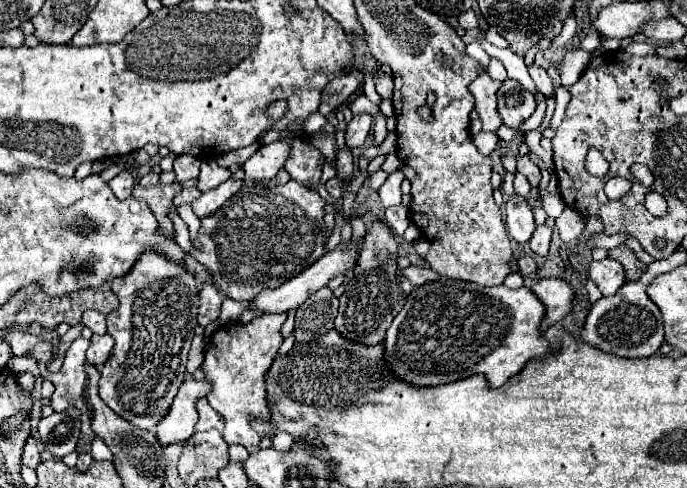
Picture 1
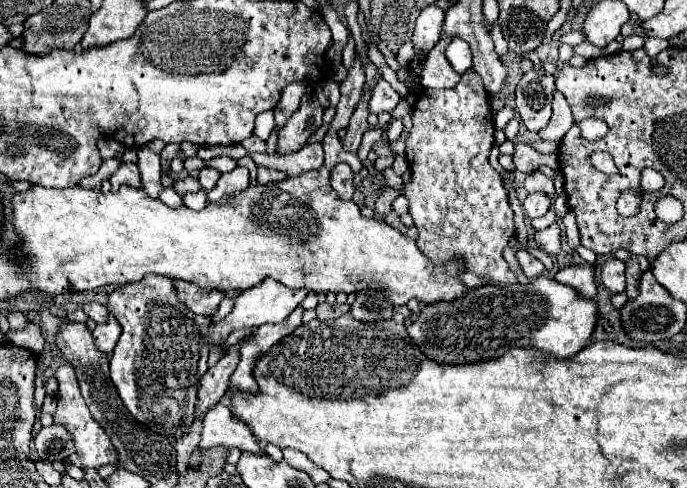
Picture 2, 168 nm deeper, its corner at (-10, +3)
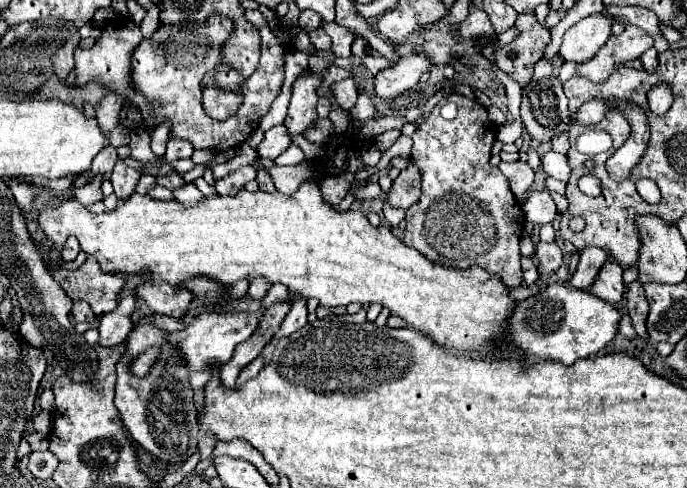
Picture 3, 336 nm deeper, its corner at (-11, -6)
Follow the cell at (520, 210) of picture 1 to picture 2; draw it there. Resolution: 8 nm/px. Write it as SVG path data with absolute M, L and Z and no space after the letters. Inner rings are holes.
M530 193L526 199L524 199L524 211L526 211L526 217L532 221L532 219L538 219L542 215L546 215L548 207L550 207L550 199L544 195L544 193Z

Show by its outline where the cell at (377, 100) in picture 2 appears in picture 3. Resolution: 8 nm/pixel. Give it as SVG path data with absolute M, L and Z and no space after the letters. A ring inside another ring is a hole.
M413 52L407 58L399 60L393 68L375 74L375 92L383 100L393 100L403 92L415 88L421 74L429 72L431 68L433 64L429 62L427 56L423 56L421 52L419 54Z

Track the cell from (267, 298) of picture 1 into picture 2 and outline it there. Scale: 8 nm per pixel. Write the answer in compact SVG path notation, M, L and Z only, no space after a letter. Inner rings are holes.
M266 277L262 283L258 283L258 285L250 287L250 289L246 289L246 291L242 291L242 293L236 297L236 301L234 301L232 313L230 313L228 317L224 317L220 323L210 325L210 327L208 327L208 333L202 333L202 337L208 339L208 341L214 343L214 345L222 345L224 339L226 339L232 331L236 331L236 329L260 327L260 325L264 325L264 323L280 323L280 321L284 321L284 317L288 317L288 315L304 301L306 295L308 295L308 289L290 289L290 287L282 285L280 281Z

